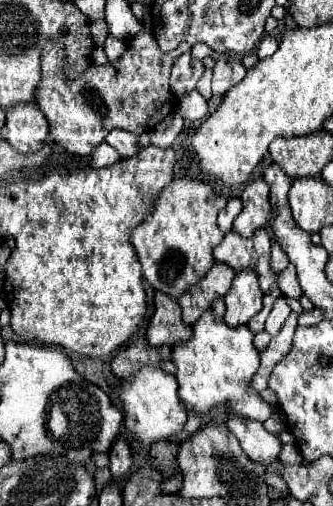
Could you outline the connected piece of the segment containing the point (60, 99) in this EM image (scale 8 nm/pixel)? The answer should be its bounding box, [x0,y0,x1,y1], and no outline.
[36,30,190,154]

